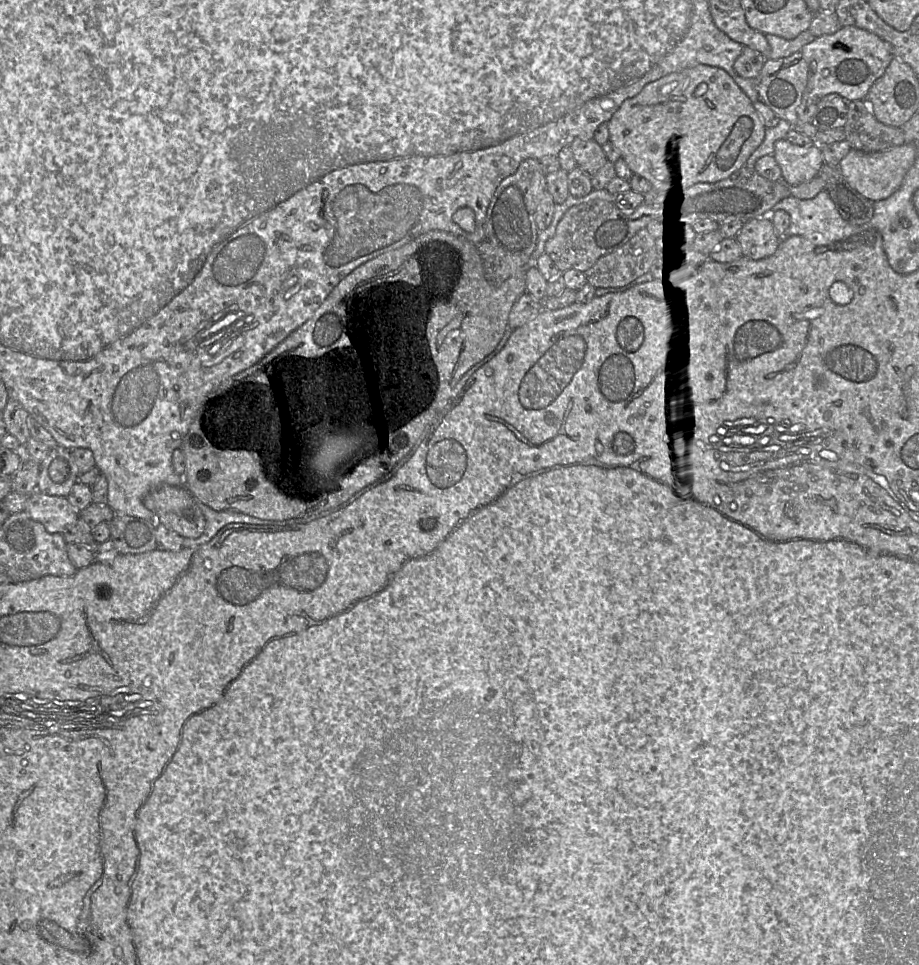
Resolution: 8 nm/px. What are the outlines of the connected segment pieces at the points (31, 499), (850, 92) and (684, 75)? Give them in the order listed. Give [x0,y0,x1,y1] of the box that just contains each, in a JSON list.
[[25,491,80,533],[797,26,893,122],[607,64,767,203]]

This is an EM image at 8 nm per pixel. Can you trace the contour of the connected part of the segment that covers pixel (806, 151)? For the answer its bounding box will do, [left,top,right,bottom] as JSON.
[772,139,823,186]

